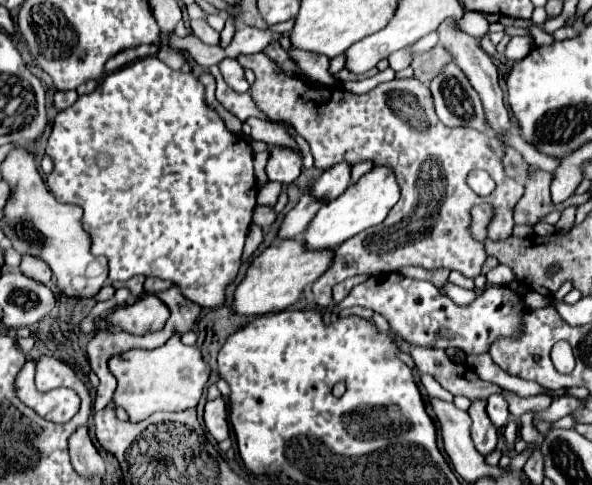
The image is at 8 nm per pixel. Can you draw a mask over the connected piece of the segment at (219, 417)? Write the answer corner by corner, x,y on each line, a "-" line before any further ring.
222,396
207,402
203,410
203,422
217,442
223,442
225,438
229,438
230,424
227,411
229,406

